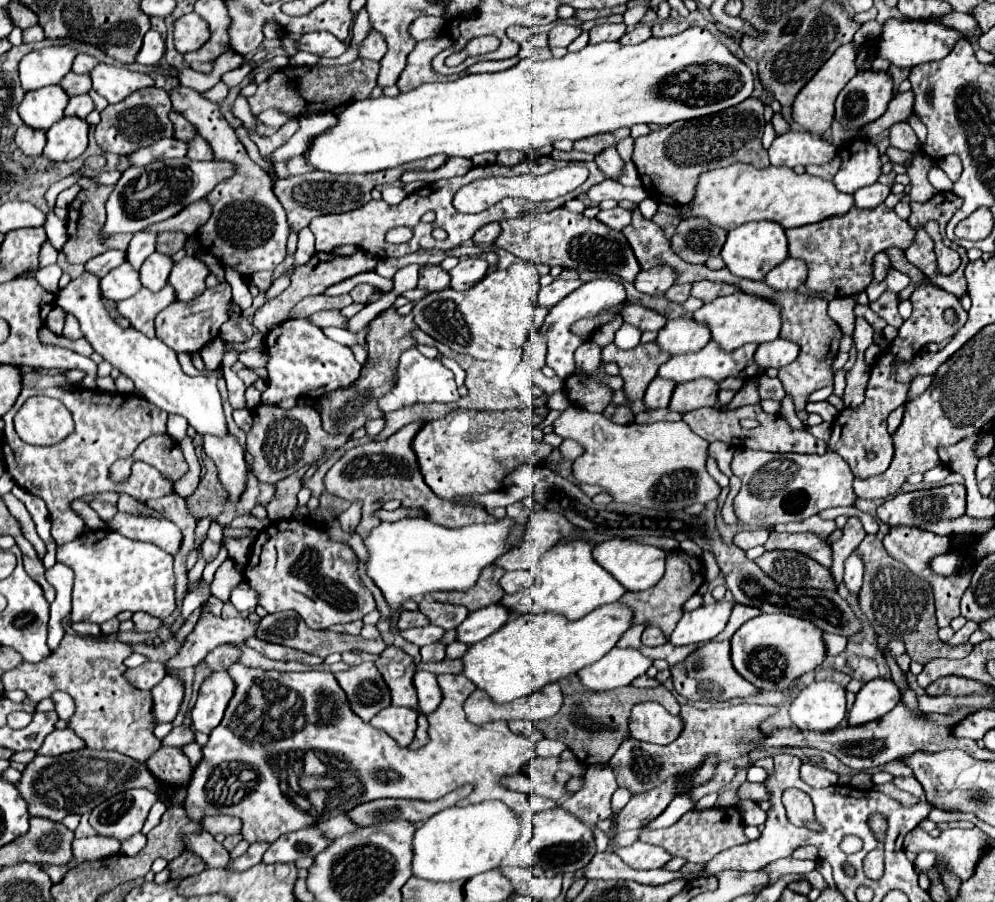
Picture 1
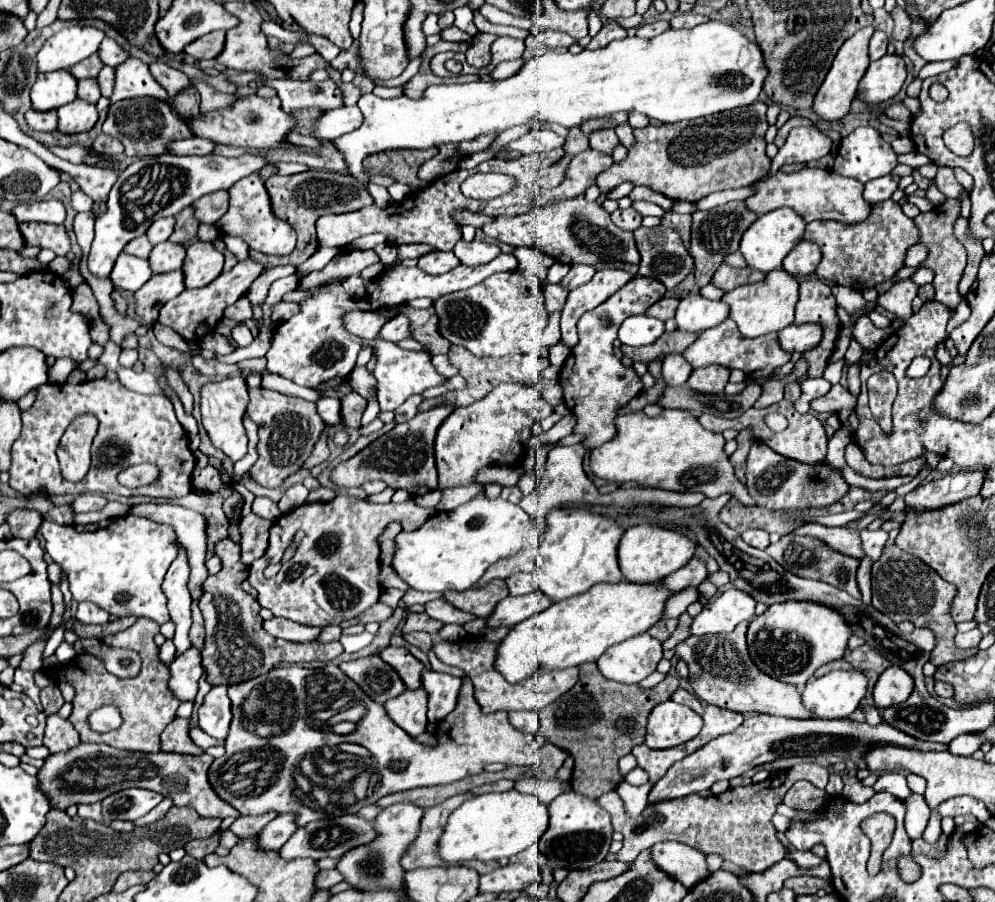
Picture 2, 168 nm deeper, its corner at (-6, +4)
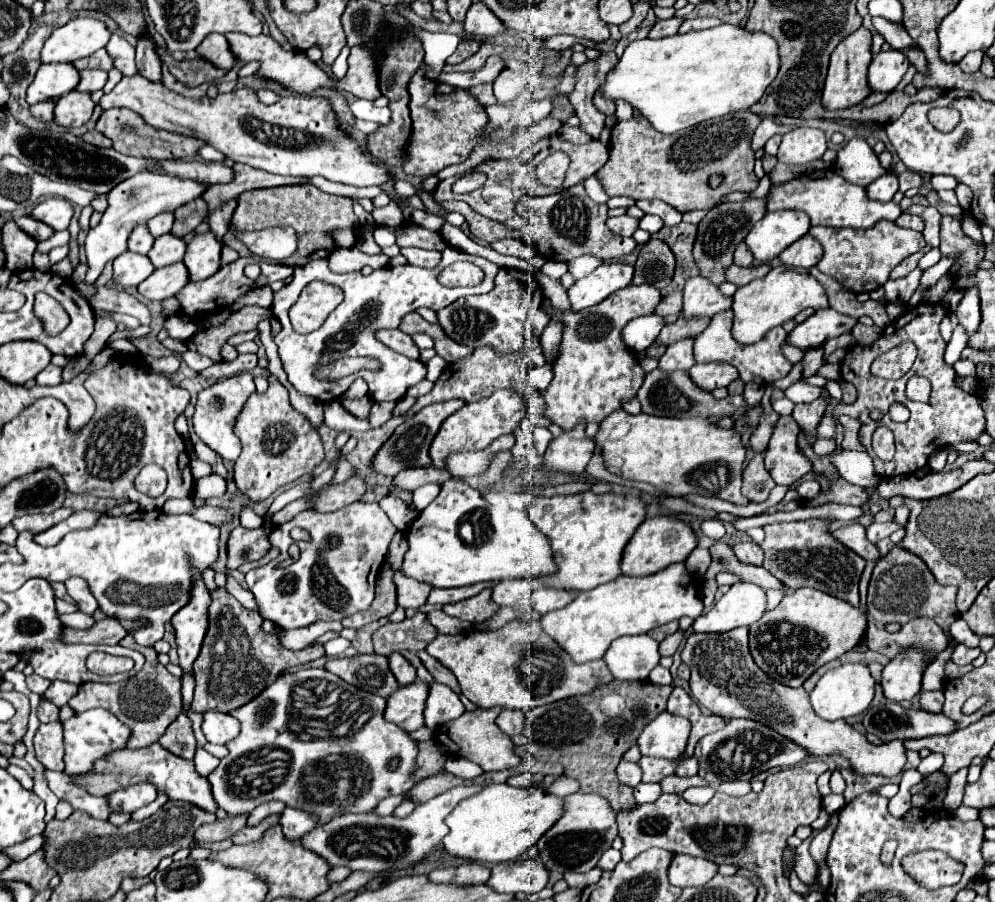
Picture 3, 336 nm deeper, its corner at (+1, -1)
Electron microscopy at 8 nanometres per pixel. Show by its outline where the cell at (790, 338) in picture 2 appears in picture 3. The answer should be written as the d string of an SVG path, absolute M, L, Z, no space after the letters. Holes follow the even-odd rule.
M826 307L826 309L818 309L804 323L798 323L786 341L800 349L820 347L824 345L824 341L852 331L854 325L856 325L856 319L842 315L832 307Z

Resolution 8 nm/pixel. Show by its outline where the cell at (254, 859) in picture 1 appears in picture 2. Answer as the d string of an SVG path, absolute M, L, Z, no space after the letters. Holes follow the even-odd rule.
M281 814L275 820L271 820L271 824L267 824L259 836L257 836L257 846L261 850L279 850L291 836L291 832L295 832L295 824L293 824L293 814Z

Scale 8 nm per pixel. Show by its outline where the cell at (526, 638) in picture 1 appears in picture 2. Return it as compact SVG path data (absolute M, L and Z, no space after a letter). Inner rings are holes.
M621 582L621 584L597 584L587 592L587 596L571 596L571 600L561 600L559 604L551 604L547 610L533 614L531 618L519 622L509 630L505 640L499 642L497 656L495 656L495 670L505 676L507 682L519 684L533 676L537 670L561 670L569 666L579 666L583 662L595 662L609 646L615 646L623 640L629 640L631 636L647 632L663 612L663 604L667 596L671 596L671 590L665 590L655 584L631 584L631 582Z

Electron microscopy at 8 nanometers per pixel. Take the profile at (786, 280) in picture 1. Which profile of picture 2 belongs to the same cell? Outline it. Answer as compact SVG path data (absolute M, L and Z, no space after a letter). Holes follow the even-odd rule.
M801 240L783 260L783 270L791 276L807 276L813 274L821 260L821 250L817 244Z

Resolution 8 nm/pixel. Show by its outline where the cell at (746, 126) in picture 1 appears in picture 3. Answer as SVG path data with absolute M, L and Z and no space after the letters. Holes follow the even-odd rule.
M738 111L734 117L720 117L718 123L702 125L694 129L686 129L684 133L674 135L662 135L644 117L632 117L628 121L616 121L610 135L610 159L608 163L596 173L610 197L624 195L638 199L660 199L680 213L692 211L692 209L712 209L716 201L732 191L754 191L758 187L758 177L754 175L754 153L750 151L750 141L754 129L760 125L760 117L750 111ZM712 173L724 173L724 181L716 189L708 189L708 177Z

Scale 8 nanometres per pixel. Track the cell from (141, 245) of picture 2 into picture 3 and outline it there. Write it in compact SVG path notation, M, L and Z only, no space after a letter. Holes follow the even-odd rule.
M146 223L138 225L138 227L132 231L132 235L128 237L128 249L134 251L134 253L144 253L144 255L146 255L146 253L152 249L152 245L154 245L154 237L152 237L152 233L148 231L148 225L146 225Z

